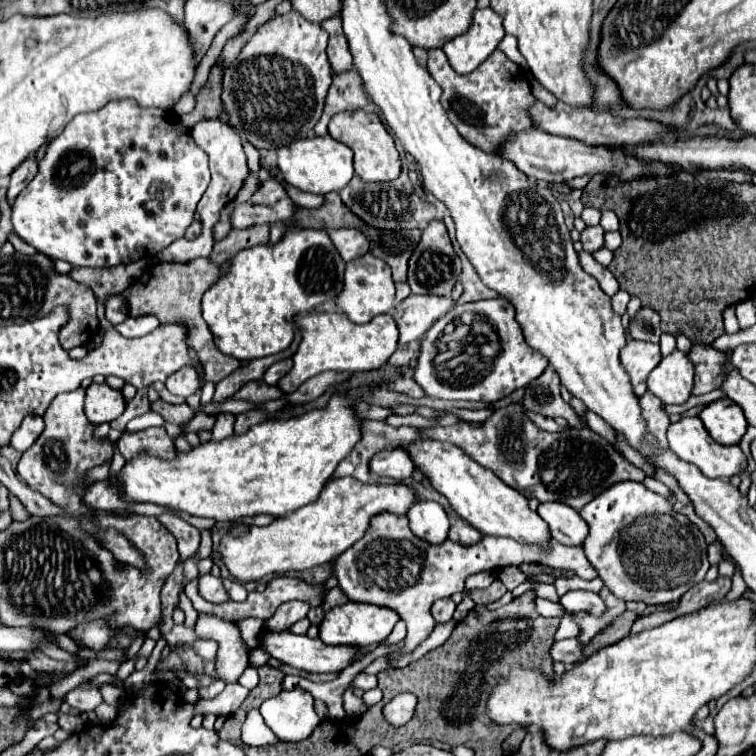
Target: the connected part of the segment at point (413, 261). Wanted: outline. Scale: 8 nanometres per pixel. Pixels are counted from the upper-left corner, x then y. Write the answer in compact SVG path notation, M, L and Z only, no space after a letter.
M431 220L427 228L423 230L421 242L413 250L409 258L409 280L413 294L437 294L437 296L449 296L457 278L461 274L461 260L457 258L451 240L447 236L447 228L441 220Z

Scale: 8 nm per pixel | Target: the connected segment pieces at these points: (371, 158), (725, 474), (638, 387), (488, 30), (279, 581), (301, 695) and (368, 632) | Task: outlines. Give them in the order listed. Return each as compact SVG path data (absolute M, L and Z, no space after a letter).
M347 110L331 118L329 122L329 136L343 142L353 150L353 166L355 174L365 182L385 182L395 180L401 172L401 158L395 148L393 136L383 126L377 114L367 114L363 110Z
M687 416L687 418L681 418L679 422L673 422L667 430L667 440L669 440L671 450L679 458L683 458L689 464L694 464L709 478L731 478L735 474L743 472L747 466L741 448L739 446L721 446L721 444L713 442L713 438L709 438L709 432L705 430L701 418L697 418L697 416L693 416L693 418Z
M629 340L627 346L621 350L621 364L629 372L637 396L645 394L647 376L659 362L661 362L661 350L657 344L651 342Z
M491 8L475 10L471 28L465 34L449 40L443 46L443 52L457 74L467 74L489 58L503 36L505 32L501 26L501 16L497 16L497 12Z
M277 576L277 578L273 578L273 580L267 584L265 592L251 592L251 594L247 596L247 600L241 602L241 604L237 604L237 602L211 604L211 602L207 602L205 598L199 596L197 583L198 579L195 578L195 580L191 580L191 582L185 586L185 594L187 594L189 600L193 602L195 610L197 610L197 612L211 612L211 614L215 614L215 616L219 616L219 618L223 618L223 620L229 620L229 622L237 622L237 620L243 620L243 618L249 618L249 616L257 616L257 618L269 620L269 618L275 614L275 610L277 610L285 600L301 600L301 598L303 598L303 600L311 602L311 606L319 606L321 600L323 600L323 588L321 588L321 586L311 586L311 584L307 584L307 582L299 580L299 578L289 578L289 576Z
M301 688L281 690L281 694L261 704L265 724L285 742L301 742L311 736L319 724L313 710L313 696Z
M347 602L343 606L331 608L323 622L319 624L319 638L325 644L333 646L369 646L369 644L379 644L383 638L389 636L393 626L397 624L397 612L373 604L357 604L357 602Z

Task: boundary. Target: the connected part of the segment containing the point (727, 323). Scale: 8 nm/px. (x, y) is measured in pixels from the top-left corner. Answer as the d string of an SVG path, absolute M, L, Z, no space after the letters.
M729 306L723 313L725 332L727 334L735 334L739 330L739 322L737 322L737 316L735 316L735 307Z

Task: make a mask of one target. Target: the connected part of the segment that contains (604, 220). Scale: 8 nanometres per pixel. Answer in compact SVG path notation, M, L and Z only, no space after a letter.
M603 211L600 225L606 232L616 231L619 230L619 219L613 211Z

